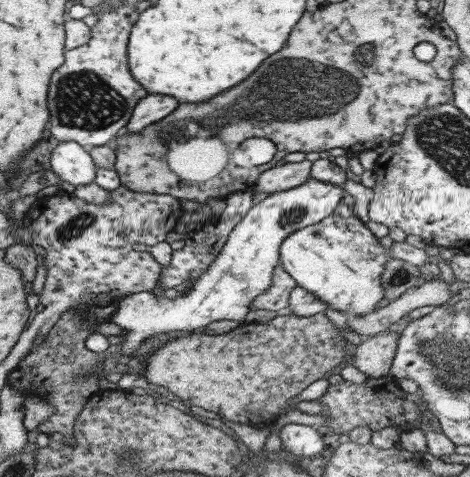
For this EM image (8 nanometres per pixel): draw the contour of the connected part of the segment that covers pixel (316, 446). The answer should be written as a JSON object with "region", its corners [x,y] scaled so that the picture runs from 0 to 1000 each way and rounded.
{"region":[[[613,887],[598,895],[591,914],[596,935],[632,960],[657,960],[681,948],[689,935],[683,914],[666,893]]]}

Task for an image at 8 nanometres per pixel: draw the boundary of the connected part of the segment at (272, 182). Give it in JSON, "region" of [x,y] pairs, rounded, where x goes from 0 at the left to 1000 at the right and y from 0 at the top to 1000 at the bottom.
{"region":[[[645,333],[640,340],[611,342],[562,356],[543,375],[543,386],[530,403],[598,405],[628,390],[640,390],[660,371],[662,338]]]}

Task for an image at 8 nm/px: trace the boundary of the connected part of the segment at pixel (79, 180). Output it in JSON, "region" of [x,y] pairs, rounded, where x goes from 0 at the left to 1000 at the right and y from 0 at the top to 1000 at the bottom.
{"region":[[[123,298],[106,319],[106,354],[151,390],[194,386],[202,373],[204,348],[185,312],[164,298]]]}

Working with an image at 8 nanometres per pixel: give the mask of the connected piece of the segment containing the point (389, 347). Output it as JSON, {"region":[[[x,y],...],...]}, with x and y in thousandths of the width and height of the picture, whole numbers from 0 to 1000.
{"region":[[[806,696],[789,709],[777,709],[757,725],[753,742],[747,746],[747,765],[774,786],[800,795],[823,786],[849,704],[851,700],[836,696]]]}

